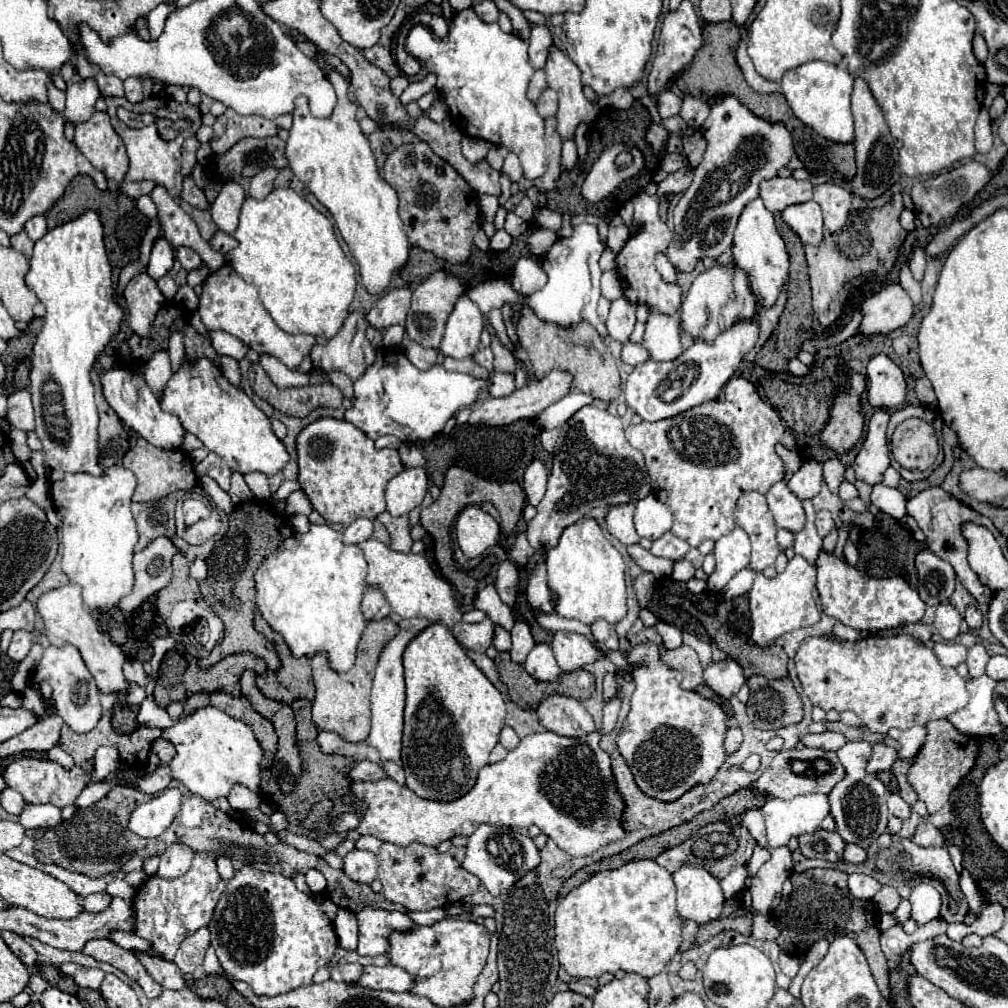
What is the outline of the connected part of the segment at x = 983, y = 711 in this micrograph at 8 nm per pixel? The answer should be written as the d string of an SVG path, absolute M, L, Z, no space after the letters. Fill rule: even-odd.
M988 676L970 678L966 688L970 692L970 702L948 716L948 720L962 732L970 736L994 736L1002 730L994 710L994 686L996 680Z

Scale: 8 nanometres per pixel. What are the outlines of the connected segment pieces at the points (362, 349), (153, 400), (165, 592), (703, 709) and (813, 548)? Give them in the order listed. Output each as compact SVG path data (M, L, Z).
M350 312L340 332L324 344L314 344L310 356L314 368L342 370L348 378L358 380L374 360L374 348L366 340L366 316Z
M114 366L114 368L100 372L100 382L102 382L102 392L104 392L106 402L128 428L138 432L152 446L166 448L166 450L176 450L180 446L182 436L184 436L184 428L182 428L180 420L174 414L164 412L160 408L158 398L154 396L154 392L148 388L148 384L144 382L144 378L140 374L132 372L130 368Z
M178 552L172 560L172 580L166 588L162 588L158 592L158 600L156 600L156 608L158 614L166 620L166 614L170 614L170 610L174 608L174 604L182 602L182 600L194 600L194 602L204 602L202 594L200 594L200 586L198 582L190 576L190 562L186 560L186 556L182 552Z
M640 642L624 652L624 656L634 664L632 678L636 690L628 718L618 734L620 754L646 796L674 802L694 786L710 782L726 760L722 748L726 714L716 702L702 698L698 692L682 690L680 672L660 660L660 648L656 644Z
M802 500L802 506L804 506L804 512L806 512L806 526L804 530L800 530L794 538L794 552L804 556L808 562L816 562L816 556L822 548L822 538L816 534L816 528L814 528L814 508L812 508L812 502L810 500Z

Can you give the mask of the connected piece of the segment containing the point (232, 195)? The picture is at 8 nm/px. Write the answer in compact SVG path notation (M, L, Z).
M234 180L226 182L210 208L212 220L218 226L218 230L226 234L234 234L234 230L238 228L238 216L240 216L242 202L244 202L242 186Z

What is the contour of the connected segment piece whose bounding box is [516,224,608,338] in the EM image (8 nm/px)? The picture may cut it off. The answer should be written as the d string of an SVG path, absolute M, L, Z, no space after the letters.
M580 224L574 228L570 238L558 238L558 242L554 242L554 246L540 262L544 272L548 274L548 284L536 294L524 298L516 310L520 310L522 306L530 306L538 318L560 326L572 326L578 324L580 320L588 320L600 332L600 336L606 338L608 336L606 326L596 314L596 304L600 298L600 276L602 276L598 260L604 250L606 244L602 242L598 226L594 224Z

